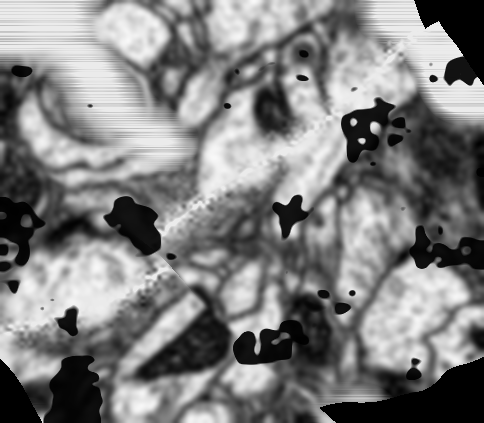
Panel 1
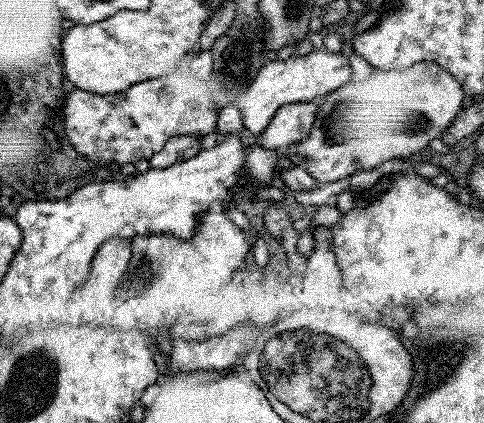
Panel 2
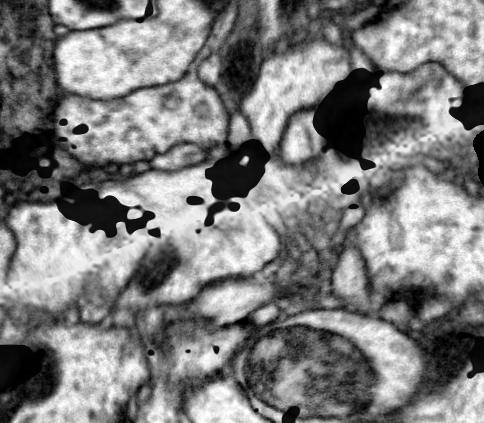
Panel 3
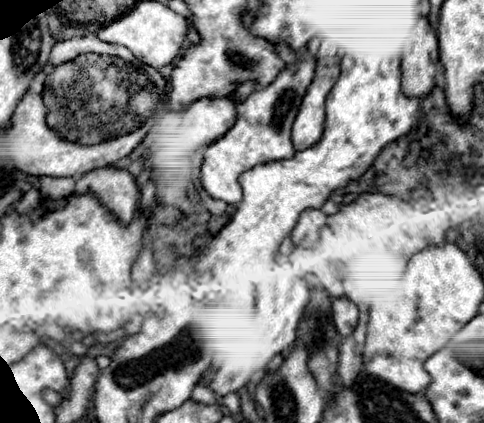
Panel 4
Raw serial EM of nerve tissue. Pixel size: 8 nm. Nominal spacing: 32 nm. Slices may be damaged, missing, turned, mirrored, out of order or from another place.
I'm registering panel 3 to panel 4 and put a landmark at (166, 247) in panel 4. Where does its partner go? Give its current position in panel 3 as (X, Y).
(329, 220)

